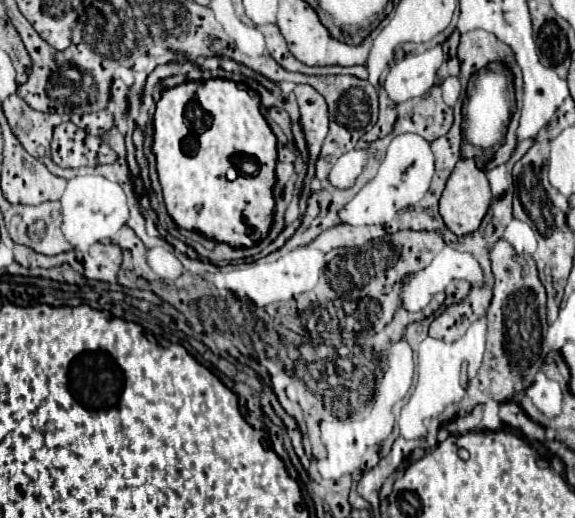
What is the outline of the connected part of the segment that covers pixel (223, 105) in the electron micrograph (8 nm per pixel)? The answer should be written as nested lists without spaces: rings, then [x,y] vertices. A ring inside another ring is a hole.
[[[215,78],[205,82],[183,82],[171,90],[165,90],[157,102],[155,112],[155,138],[153,152],[157,156],[157,172],[163,188],[163,198],[169,216],[185,230],[195,230],[209,240],[229,244],[231,248],[255,246],[255,232],[267,238],[273,226],[275,212],[275,164],[277,164],[277,138],[271,132],[267,120],[259,112],[261,98],[257,92],[239,88],[231,80]],[[235,168],[239,172],[235,182],[225,178],[225,172]]]

